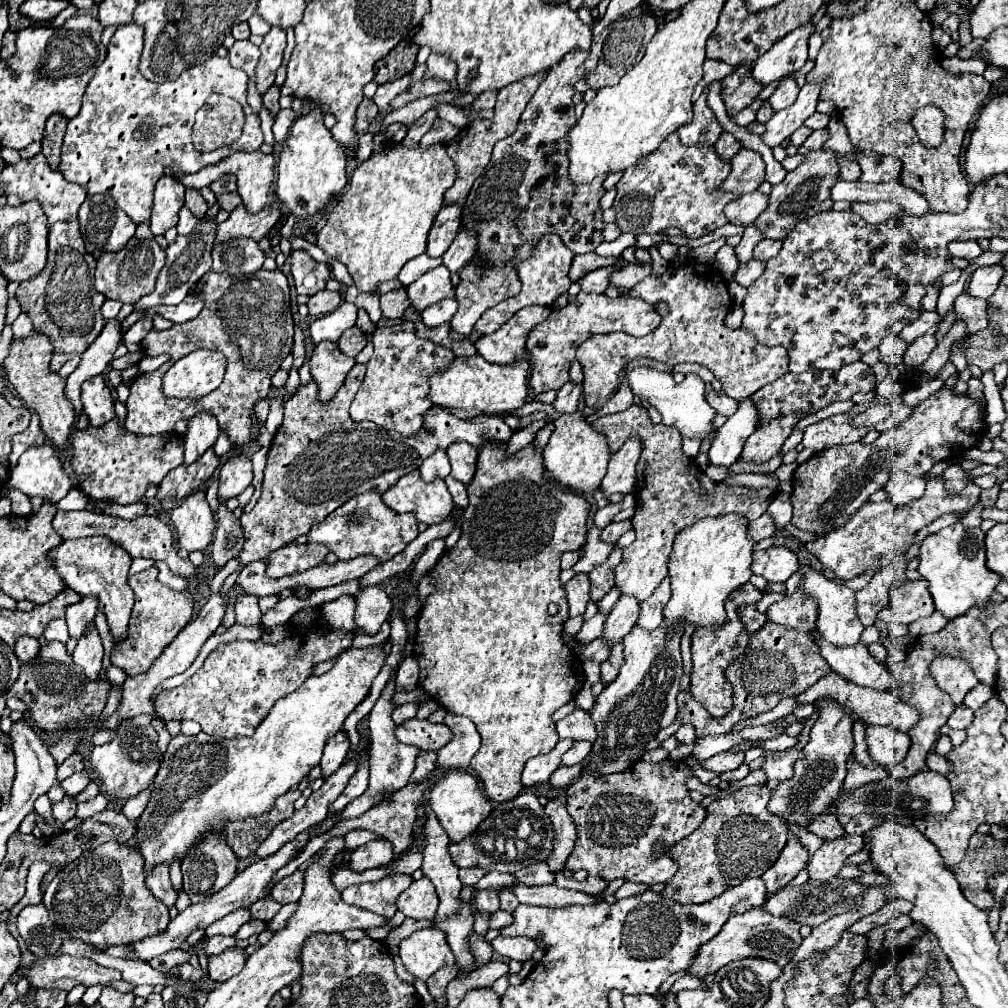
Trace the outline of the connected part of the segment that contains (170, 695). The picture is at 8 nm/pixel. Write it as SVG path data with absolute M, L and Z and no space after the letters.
M308 625L304 629L290 629L288 637L282 643L264 643L264 641L230 641L230 643L222 643L218 645L204 661L204 665L180 687L174 689L164 689L158 697L156 697L156 713L160 717L164 717L166 721L170 719L192 719L198 721L202 725L202 731L206 731L208 735L214 737L236 737L236 735L252 735L254 729L258 727L258 723L266 717L266 713L272 709L272 705L292 693L294 689L298 689L304 679L310 677L310 669L314 663L330 659L338 653L342 653L344 649L350 647L354 633L348 631L332 631L326 629L324 625Z

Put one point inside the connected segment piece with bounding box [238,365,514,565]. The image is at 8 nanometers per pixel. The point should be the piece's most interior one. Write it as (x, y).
(319, 458)

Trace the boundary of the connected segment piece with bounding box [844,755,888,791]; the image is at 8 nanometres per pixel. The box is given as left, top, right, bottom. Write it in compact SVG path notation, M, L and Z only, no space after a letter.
M850 755L850 761L848 761L848 775L844 779L844 789L846 791L854 791L856 787L862 787L866 783L872 783L872 781L882 781L886 777L886 769L884 767L876 767L876 769L868 769L868 767L862 767L860 763L856 763L854 755Z

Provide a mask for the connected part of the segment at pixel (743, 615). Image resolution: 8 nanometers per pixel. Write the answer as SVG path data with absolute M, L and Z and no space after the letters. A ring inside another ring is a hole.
M746 605L746 607L740 607L740 619L744 621L746 629L750 633L754 633L756 629L760 629L764 623L766 623L766 615L760 613L756 609L756 605Z

